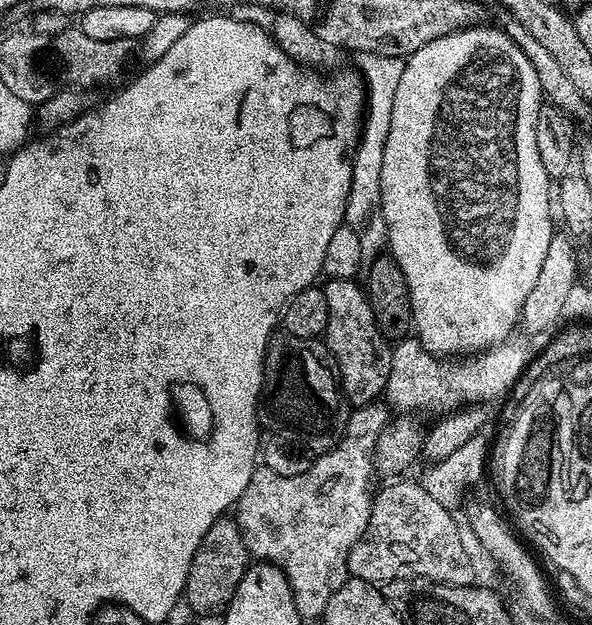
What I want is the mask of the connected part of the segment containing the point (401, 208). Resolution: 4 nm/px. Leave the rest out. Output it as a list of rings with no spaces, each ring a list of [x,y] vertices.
[[[477,26],[451,32],[434,42],[426,42],[422,50],[413,52],[404,60],[402,79],[394,93],[394,114],[390,114],[390,134],[386,134],[386,150],[382,154],[382,214],[388,223],[387,251],[398,262],[402,274],[406,274],[406,286],[410,286],[412,322],[420,345],[428,352],[441,358],[463,358],[469,354],[484,352],[501,344],[513,335],[515,324],[521,323],[522,306],[530,298],[530,290],[538,282],[546,249],[554,231],[554,188],[542,166],[538,155],[538,138],[534,126],[538,126],[538,110],[542,103],[542,93],[538,74],[526,58],[526,54],[514,43],[503,27],[488,28]]]

